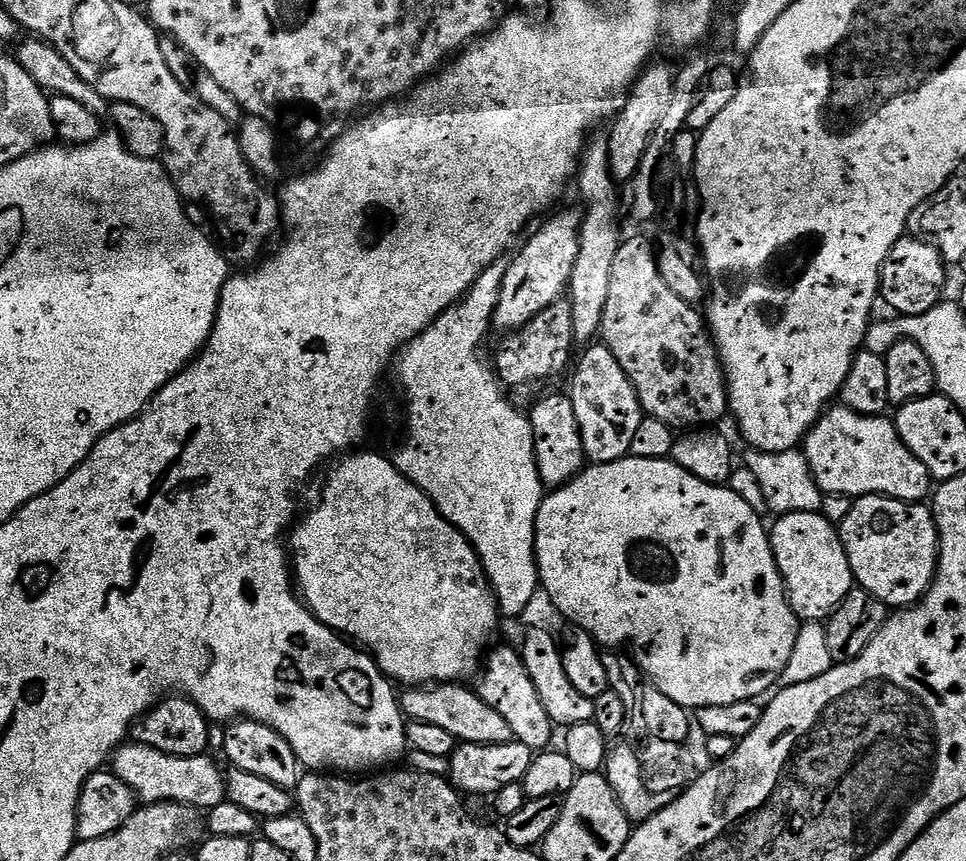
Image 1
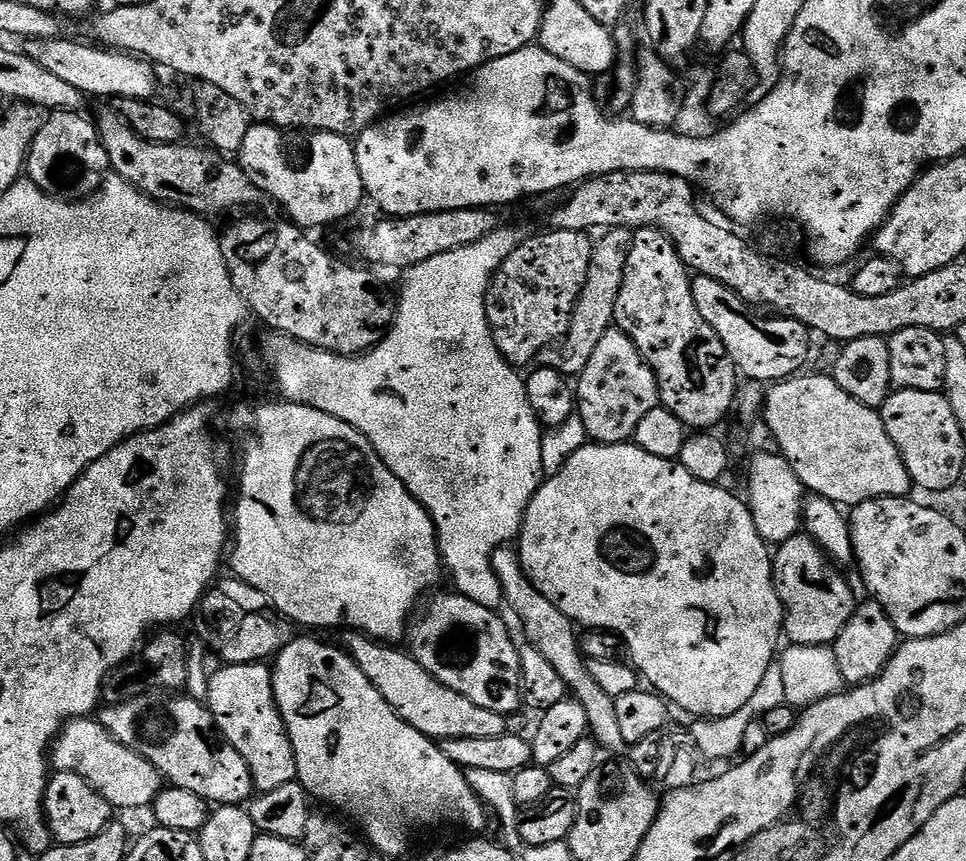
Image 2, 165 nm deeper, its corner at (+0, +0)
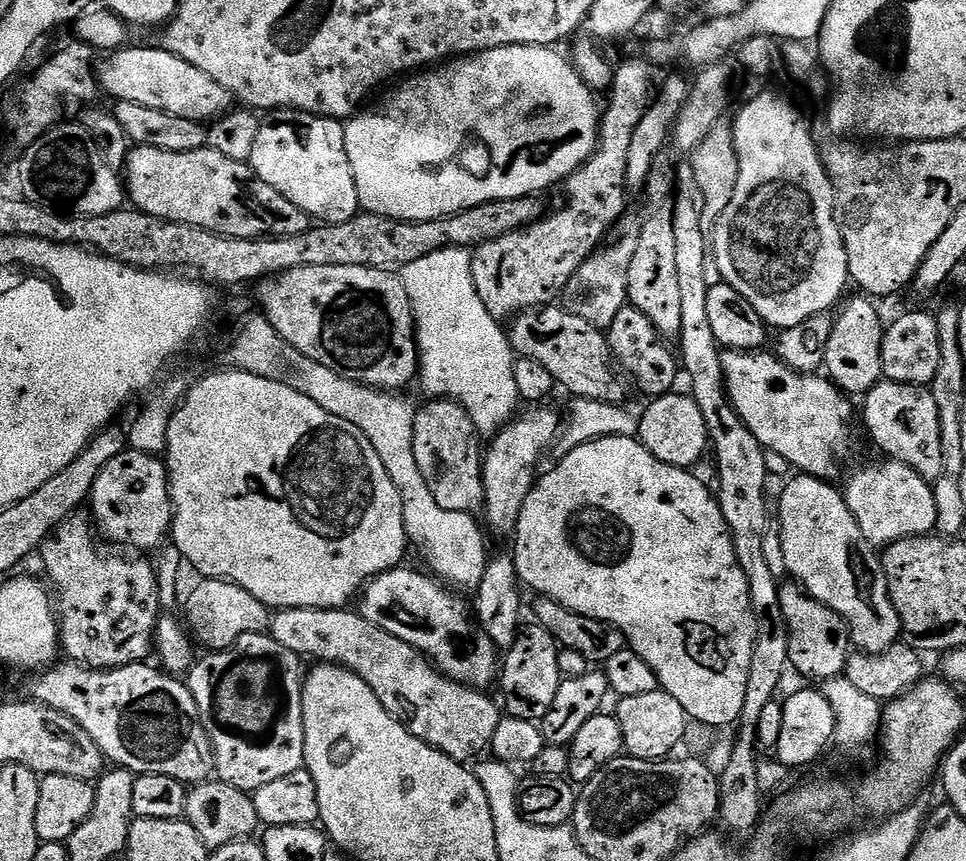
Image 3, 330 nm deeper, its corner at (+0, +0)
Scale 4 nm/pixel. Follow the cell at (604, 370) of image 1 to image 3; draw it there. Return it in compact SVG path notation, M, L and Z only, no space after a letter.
M631 306L622 308L613 324L606 329L606 335L608 344L612 347L612 359L640 383L641 390L648 398L665 396L677 387L676 375L681 375L682 372L677 349L668 345L671 343L656 329L654 322L642 314L642 310Z

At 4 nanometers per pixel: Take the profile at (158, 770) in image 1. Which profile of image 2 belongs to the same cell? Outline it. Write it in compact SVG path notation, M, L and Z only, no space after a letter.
M96 718L67 721L61 727L60 734L50 749L50 764L57 772L73 772L78 774L78 778L90 782L90 786L94 786L94 790L98 790L98 794L102 794L102 798L106 798L106 802L110 802L113 809L116 810L120 810L120 808L147 809L155 802L161 788L166 784L160 771L149 760L142 758L142 754L130 750L130 746L118 742L118 738L111 736L106 730L106 726Z

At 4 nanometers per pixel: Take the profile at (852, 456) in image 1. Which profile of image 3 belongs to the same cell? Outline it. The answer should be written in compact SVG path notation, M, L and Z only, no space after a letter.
M728 350L722 359L728 396L760 445L793 464L797 473L835 481L840 455L852 440L853 401L823 375L790 370L768 350Z

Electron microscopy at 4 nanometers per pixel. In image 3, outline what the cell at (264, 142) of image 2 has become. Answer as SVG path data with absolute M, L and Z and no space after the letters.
M276 110L269 116L272 116L269 120L267 118L261 119L258 139L254 142L254 154L250 161L252 169L258 174L258 178L262 178L262 182L274 186L274 190L278 190L278 194L282 194L282 198L290 198L290 202L294 202L294 206L298 206L298 210L302 210L313 221L326 224L350 222L350 218L357 216L361 211L361 207L358 198L358 186L354 186L354 170L350 170L350 158L346 154L344 124L339 120L328 120L325 116L311 116L309 112L293 112L291 110Z

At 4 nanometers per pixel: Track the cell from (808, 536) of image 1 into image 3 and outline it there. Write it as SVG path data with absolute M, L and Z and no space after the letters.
M796 582L781 583L780 605L788 619L790 630L790 665L805 676L808 682L832 680L843 676L850 655L848 623L834 610L808 595Z

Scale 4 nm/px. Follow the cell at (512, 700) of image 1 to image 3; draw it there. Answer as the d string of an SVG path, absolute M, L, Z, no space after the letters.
M408 567L392 568L369 580L358 600L360 615L394 634L394 638L402 638L402 642L414 646L454 682L467 688L491 689L491 684L493 687L497 683L502 656L490 634L480 627L473 609L469 605L467 608L454 593L447 592L452 590L439 579L423 576Z

